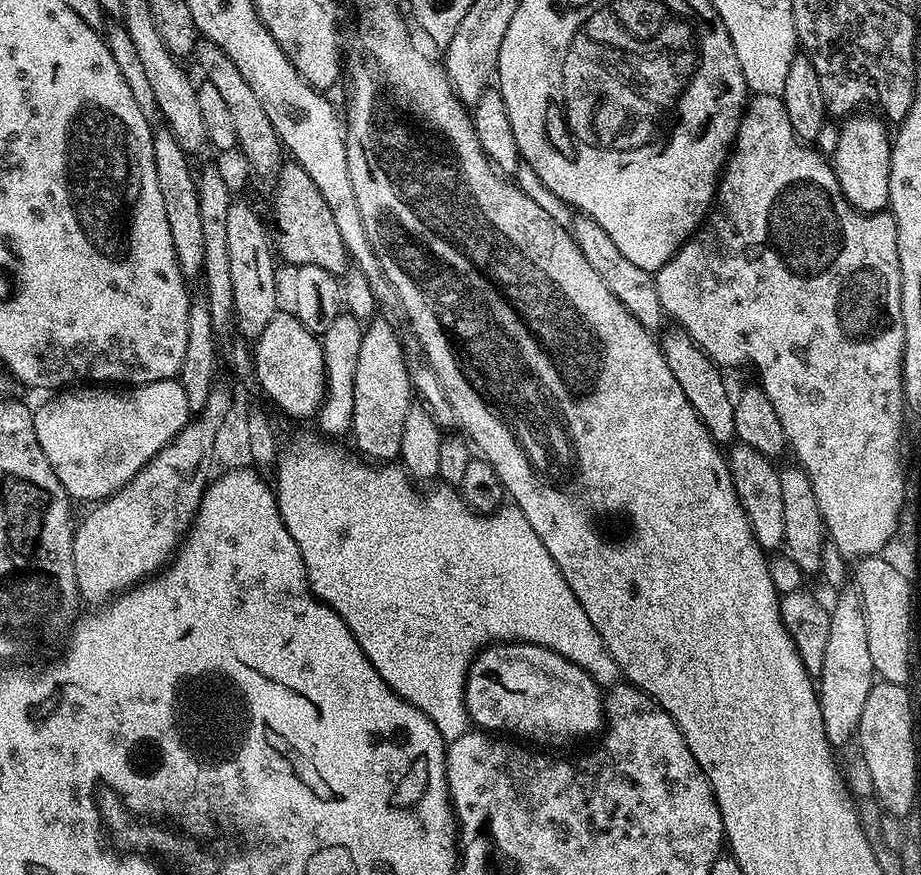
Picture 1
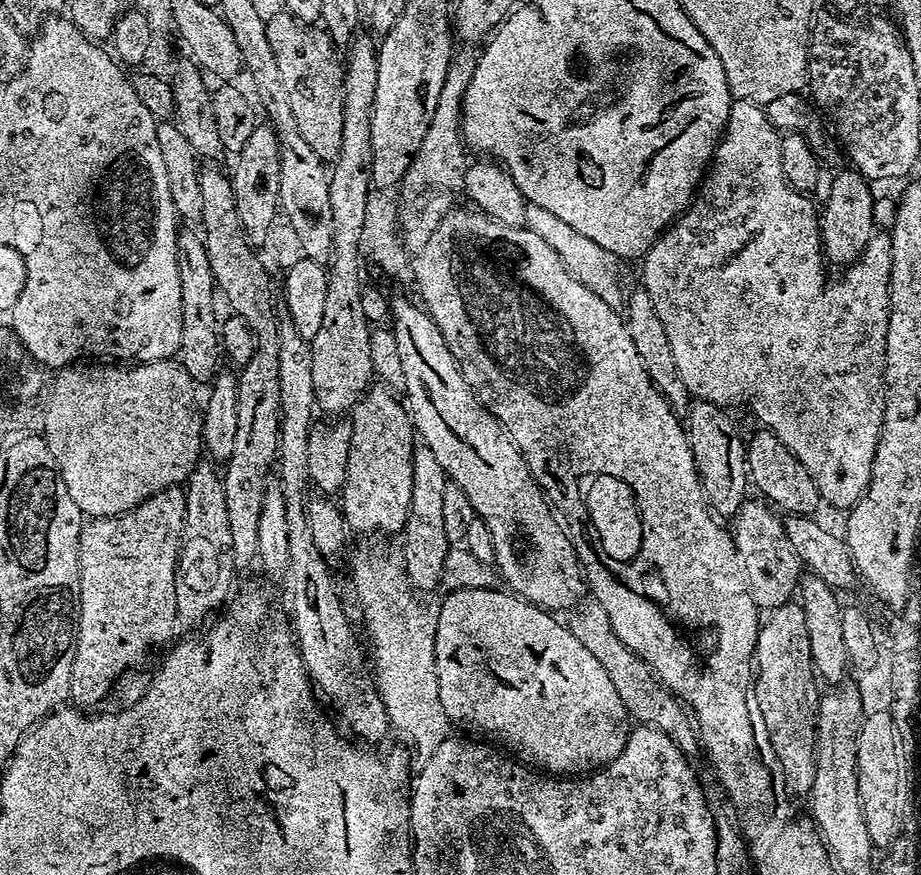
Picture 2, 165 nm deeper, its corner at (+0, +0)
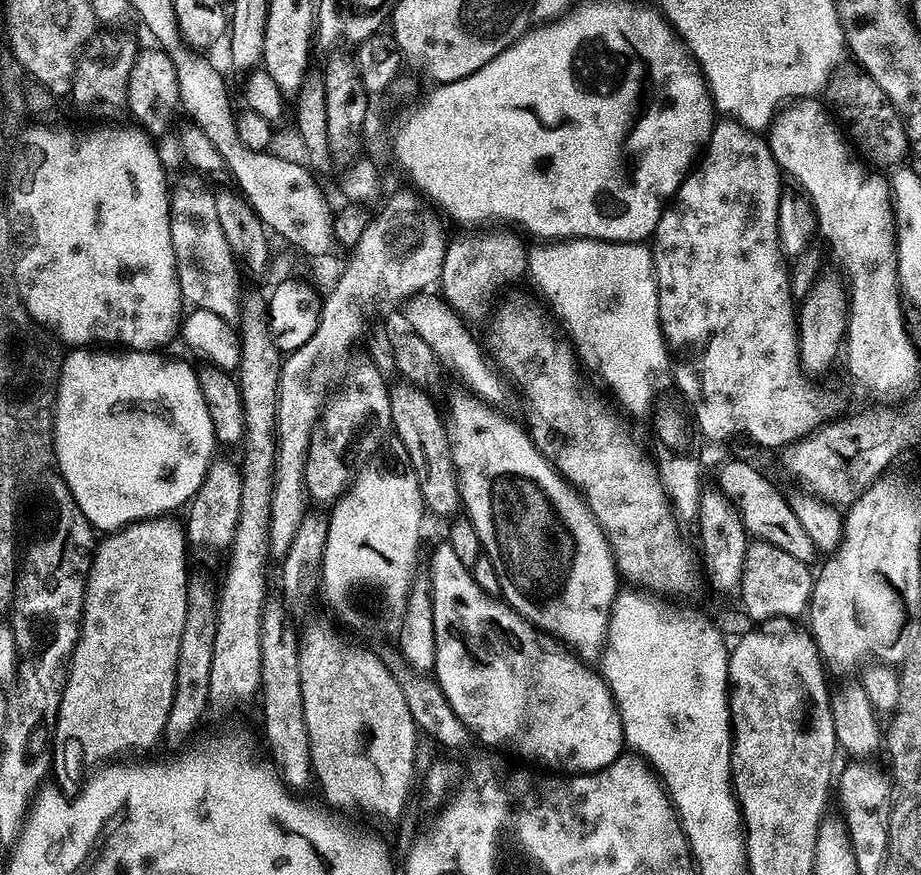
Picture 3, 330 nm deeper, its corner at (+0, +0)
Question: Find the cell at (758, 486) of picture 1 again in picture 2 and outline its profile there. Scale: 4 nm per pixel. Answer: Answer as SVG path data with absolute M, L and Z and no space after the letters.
M745 498L736 515L731 517L730 535L746 566L746 578L750 582L757 608L771 610L789 603L797 595L797 584L802 577L802 561L786 534L781 513L771 503L755 499Z

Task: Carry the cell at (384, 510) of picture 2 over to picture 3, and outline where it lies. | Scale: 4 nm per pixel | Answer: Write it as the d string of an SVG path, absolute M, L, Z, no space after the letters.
M384 468L381 472L361 471L352 481L352 487L336 501L330 512L319 583L329 610L346 627L353 628L358 635L376 644L383 640L395 641L408 613L412 585L418 580L416 563L420 560L420 527L426 517L424 499L418 490L418 478L410 470L395 472L392 468Z

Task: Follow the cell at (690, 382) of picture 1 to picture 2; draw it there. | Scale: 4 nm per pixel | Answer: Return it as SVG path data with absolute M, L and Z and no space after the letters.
M696 398L689 403L686 413L686 431L690 450L694 454L694 466L700 475L700 485L704 488L704 497L720 518L735 516L746 498L747 492L744 491L750 488L746 440L745 437L740 437L728 412L731 411L725 410L721 405Z

